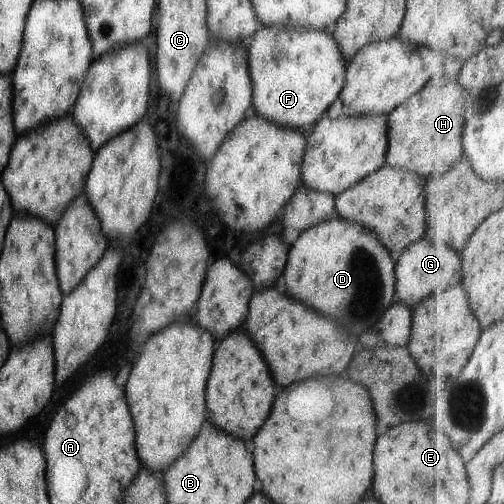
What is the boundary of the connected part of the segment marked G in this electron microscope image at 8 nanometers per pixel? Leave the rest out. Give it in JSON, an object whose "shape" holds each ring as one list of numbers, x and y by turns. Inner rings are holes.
{"shape":[[420,238,406,250,396,260,395,270,395,299,398,304,402,302,408,306,411,311,416,308,416,304,424,298,428,298,430,292,450,290,458,284,462,284,464,278,464,261,463,255,456,252,449,244,436,244,428,242,426,238]]}

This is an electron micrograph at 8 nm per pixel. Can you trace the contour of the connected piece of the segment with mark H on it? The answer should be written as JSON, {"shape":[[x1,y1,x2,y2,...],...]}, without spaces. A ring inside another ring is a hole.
{"shape":[[453,72,448,80,426,83,408,100,404,100,396,110,392,110,388,114,388,146,385,165,402,170,410,168,412,174,422,172,426,176,436,172,442,172,442,174,450,172,452,166,460,162,460,158,464,156,468,94,470,92,460,84,460,79],[420,140,422,140,422,152,420,152]]}

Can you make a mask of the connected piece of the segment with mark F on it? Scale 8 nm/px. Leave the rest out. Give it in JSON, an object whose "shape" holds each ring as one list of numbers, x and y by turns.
{"shape":[[261,25,248,47,251,111,276,126,308,132,344,88,346,70,347,62,330,30]]}

